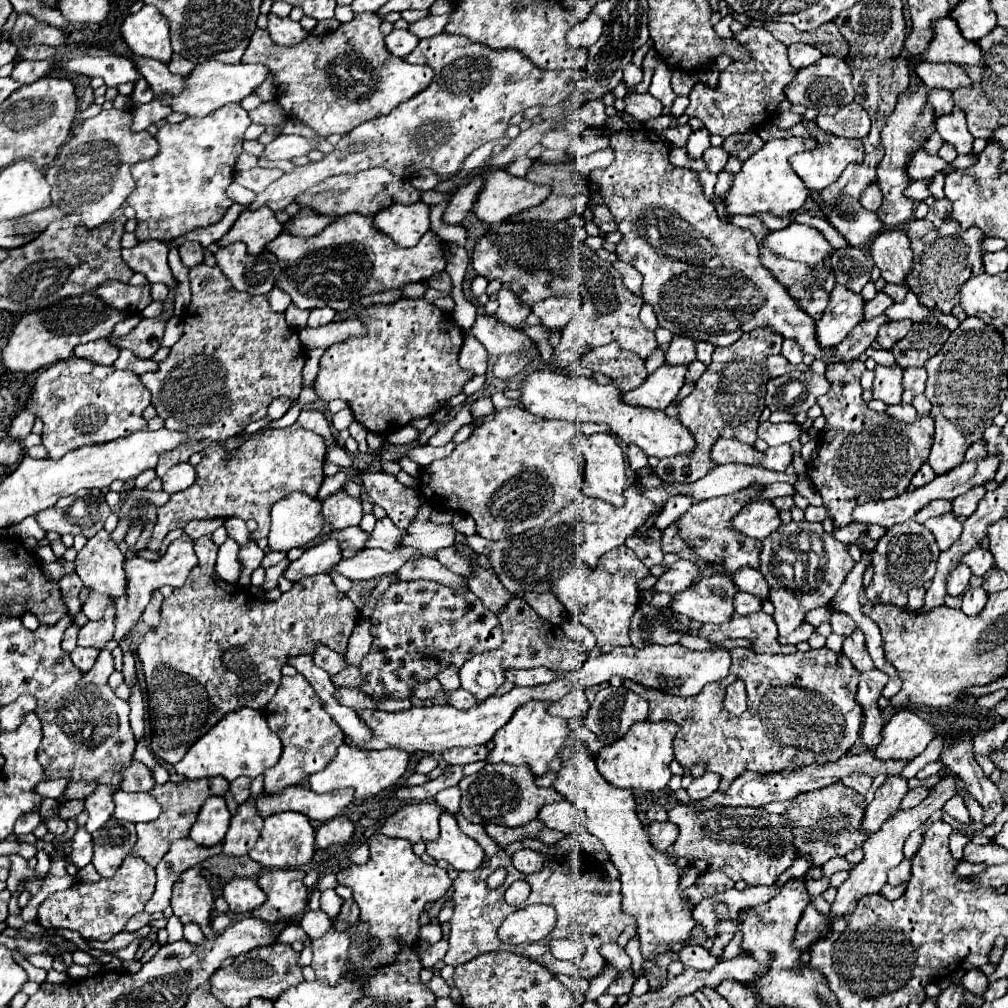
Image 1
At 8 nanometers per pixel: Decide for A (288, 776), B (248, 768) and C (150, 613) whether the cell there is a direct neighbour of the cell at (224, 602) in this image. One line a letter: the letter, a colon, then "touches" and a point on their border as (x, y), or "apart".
A: touches (275, 692)
B: touches (214, 726)
C: touches (160, 615)

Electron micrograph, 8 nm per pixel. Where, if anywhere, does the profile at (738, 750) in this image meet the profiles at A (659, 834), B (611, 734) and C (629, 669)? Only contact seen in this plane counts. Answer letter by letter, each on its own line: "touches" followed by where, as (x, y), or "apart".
A: apart
B: touches (639, 696)
C: touches (677, 695)

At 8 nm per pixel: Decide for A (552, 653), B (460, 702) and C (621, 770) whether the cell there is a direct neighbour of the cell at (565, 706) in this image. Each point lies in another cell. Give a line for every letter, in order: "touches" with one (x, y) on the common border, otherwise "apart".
A: apart
B: apart
C: apart

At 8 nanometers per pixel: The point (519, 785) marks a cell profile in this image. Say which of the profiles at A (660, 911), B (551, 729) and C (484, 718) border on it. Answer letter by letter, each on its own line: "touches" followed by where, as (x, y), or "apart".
A: touches (558, 792)
B: touches (514, 764)
C: apart

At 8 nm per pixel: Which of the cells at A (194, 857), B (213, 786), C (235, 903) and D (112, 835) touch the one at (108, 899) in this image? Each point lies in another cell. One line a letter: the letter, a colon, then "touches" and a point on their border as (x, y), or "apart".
A: touches (153, 891)
B: touches (143, 860)
C: apart
D: touches (117, 869)

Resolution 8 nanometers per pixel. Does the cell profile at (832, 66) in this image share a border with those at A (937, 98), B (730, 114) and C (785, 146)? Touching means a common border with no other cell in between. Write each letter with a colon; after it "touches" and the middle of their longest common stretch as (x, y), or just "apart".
A: apart
B: touches (788, 84)
C: apart

